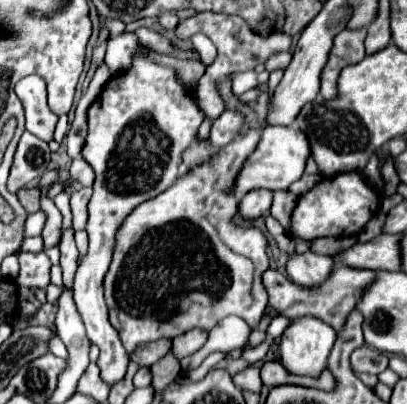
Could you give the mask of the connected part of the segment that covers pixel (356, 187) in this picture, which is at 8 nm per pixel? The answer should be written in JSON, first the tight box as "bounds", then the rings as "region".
{"bounds":[290,172,380,240],"region":[[[346,172],[320,180],[312,190],[298,198],[290,216],[290,232],[300,240],[314,240],[324,236],[352,236],[358,234],[366,222],[376,214],[380,194],[374,192],[358,172]]]}

